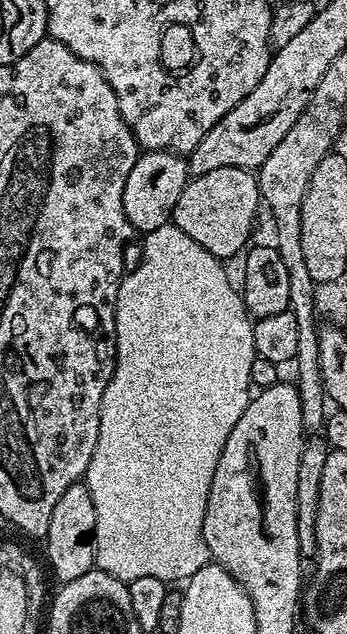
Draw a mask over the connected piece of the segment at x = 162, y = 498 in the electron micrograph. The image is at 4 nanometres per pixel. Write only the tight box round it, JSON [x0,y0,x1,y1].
[83,221,257,585]

